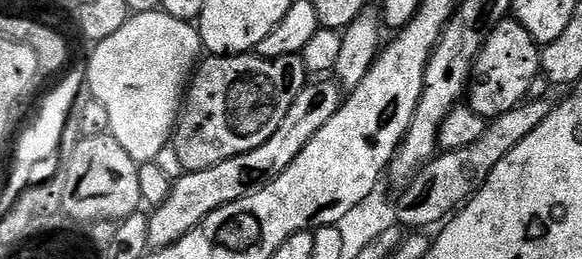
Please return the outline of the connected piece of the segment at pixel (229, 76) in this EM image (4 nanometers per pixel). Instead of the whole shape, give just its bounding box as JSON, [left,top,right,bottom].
[171,55,306,173]

